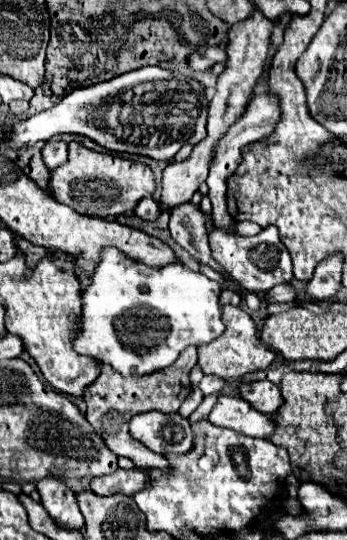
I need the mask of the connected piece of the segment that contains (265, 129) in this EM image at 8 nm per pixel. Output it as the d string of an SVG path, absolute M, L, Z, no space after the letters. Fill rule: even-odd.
M267 93L259 95L259 97L253 97L251 99L251 105L247 107L247 111L243 113L243 117L229 129L229 133L225 133L225 137L217 143L217 153L215 153L215 161L211 165L211 171L209 171L209 177L207 177L207 187L209 187L209 199L211 199L211 205L213 205L213 225L227 231L227 233L237 233L241 237L251 237L251 235L257 235L261 231L261 227L257 227L255 223L251 221L233 221L231 215L227 213L227 205L225 205L225 191L227 191L227 185L225 185L225 179L237 169L237 165L241 163L241 153L247 145L251 145L253 141L259 141L261 137L267 137L271 131L273 131L273 125L277 125L279 121L279 109L277 109L277 101L273 101L273 97L269 97Z

